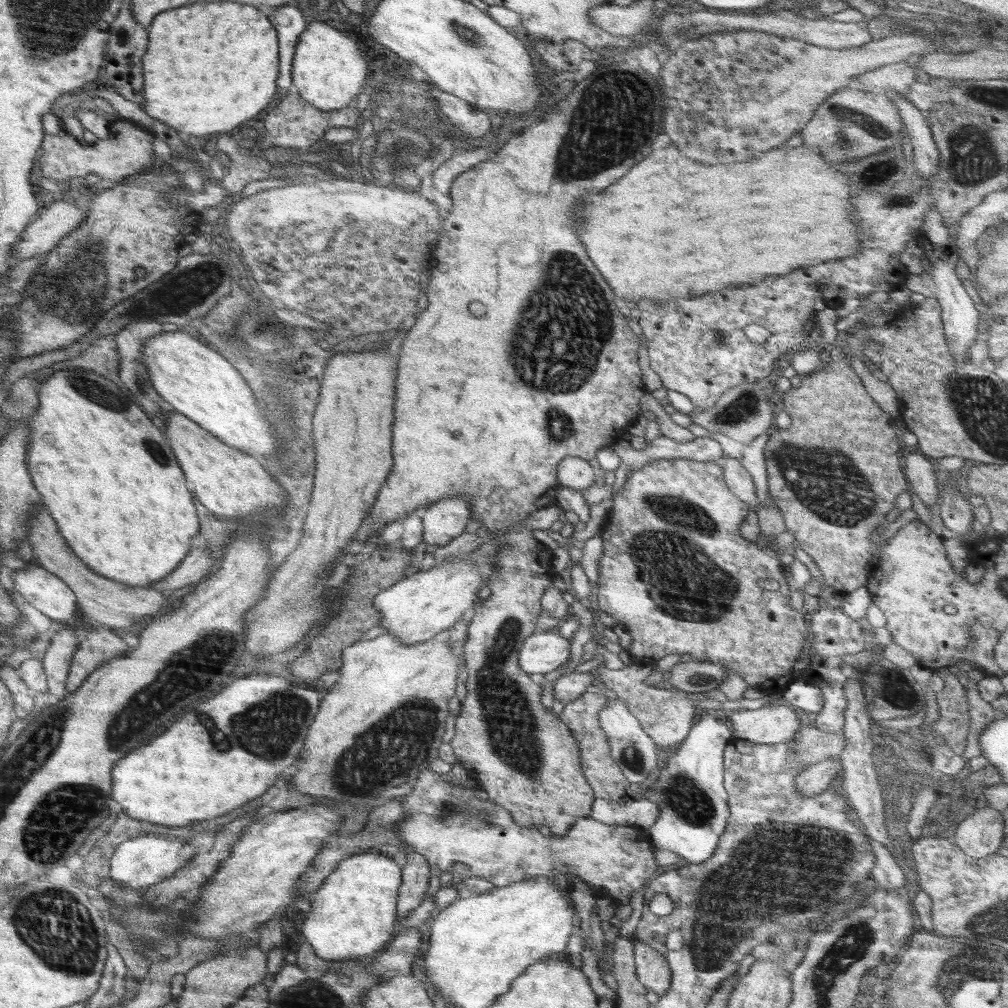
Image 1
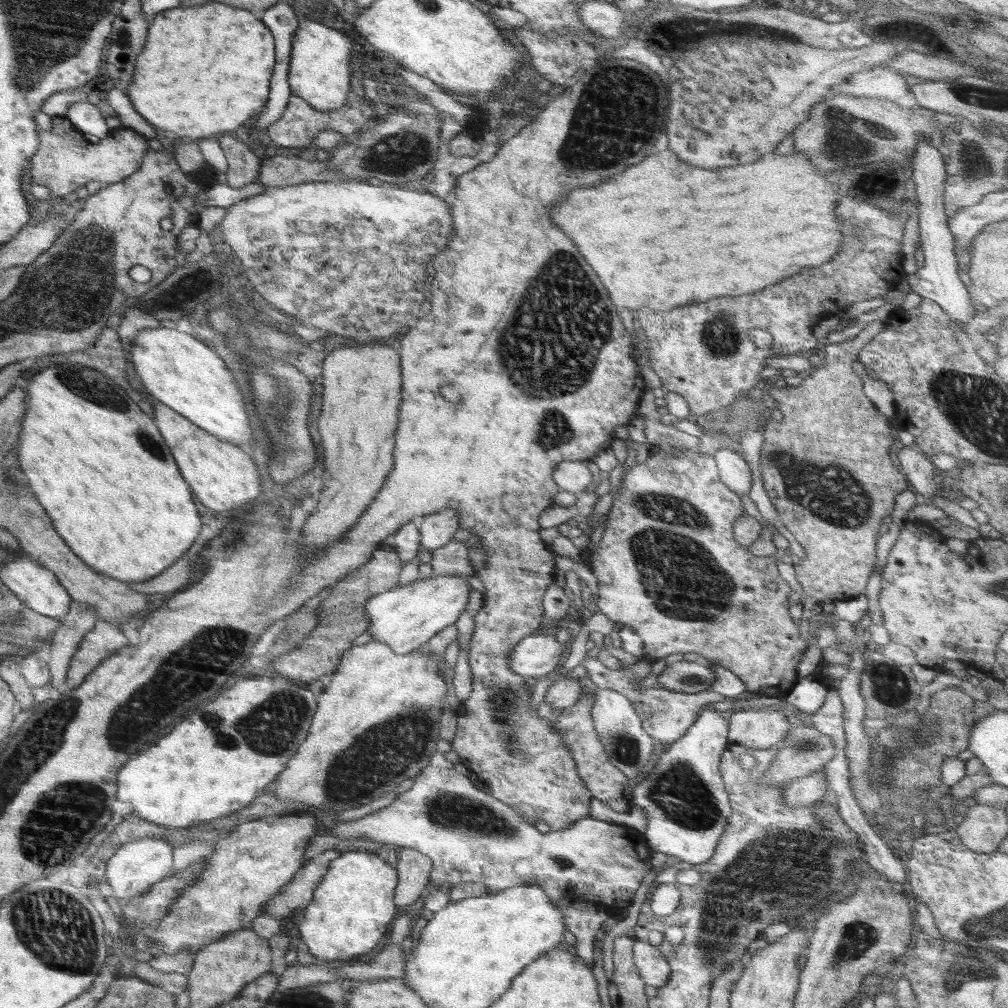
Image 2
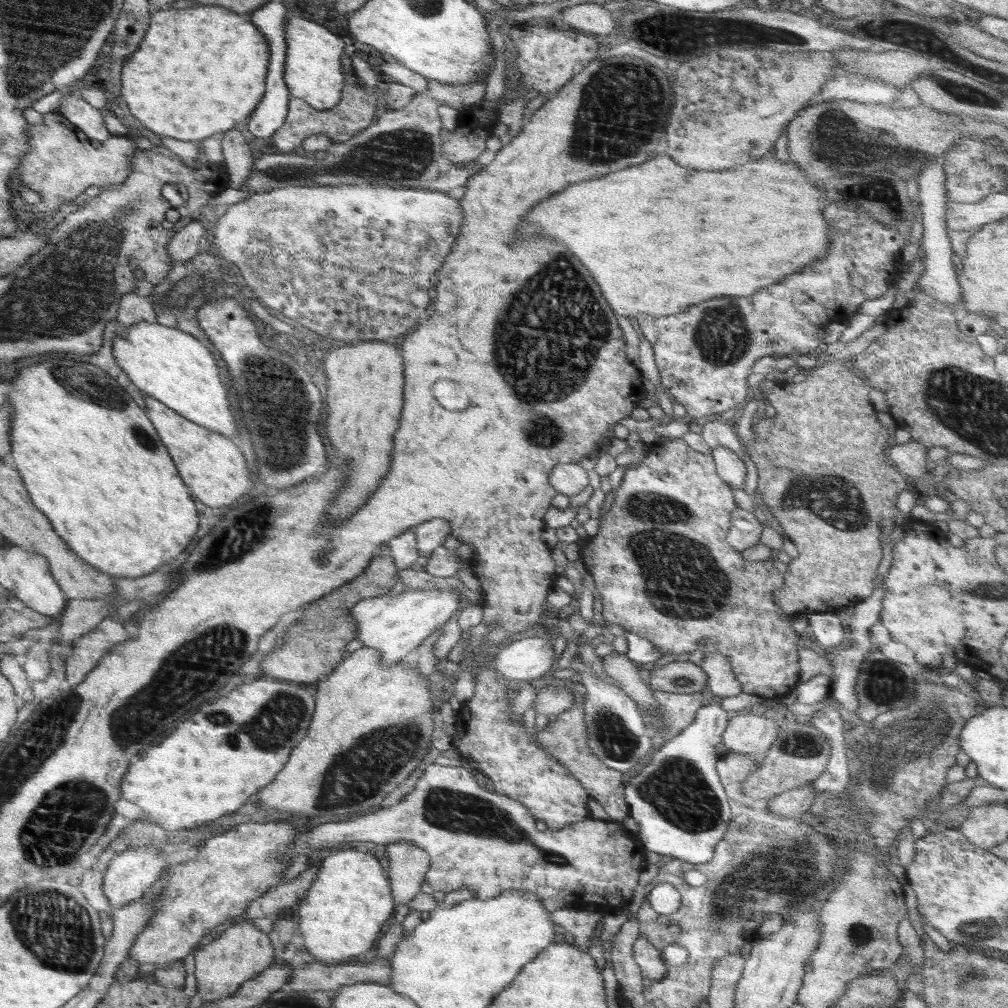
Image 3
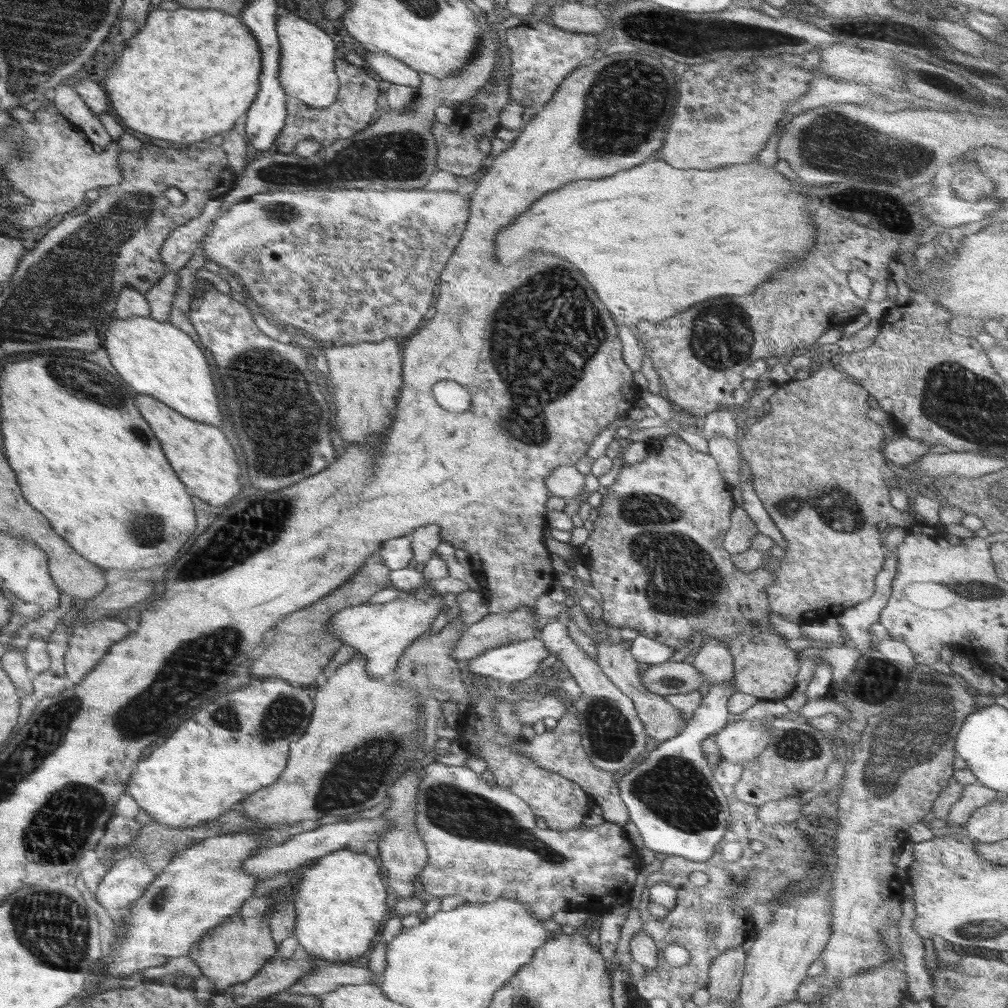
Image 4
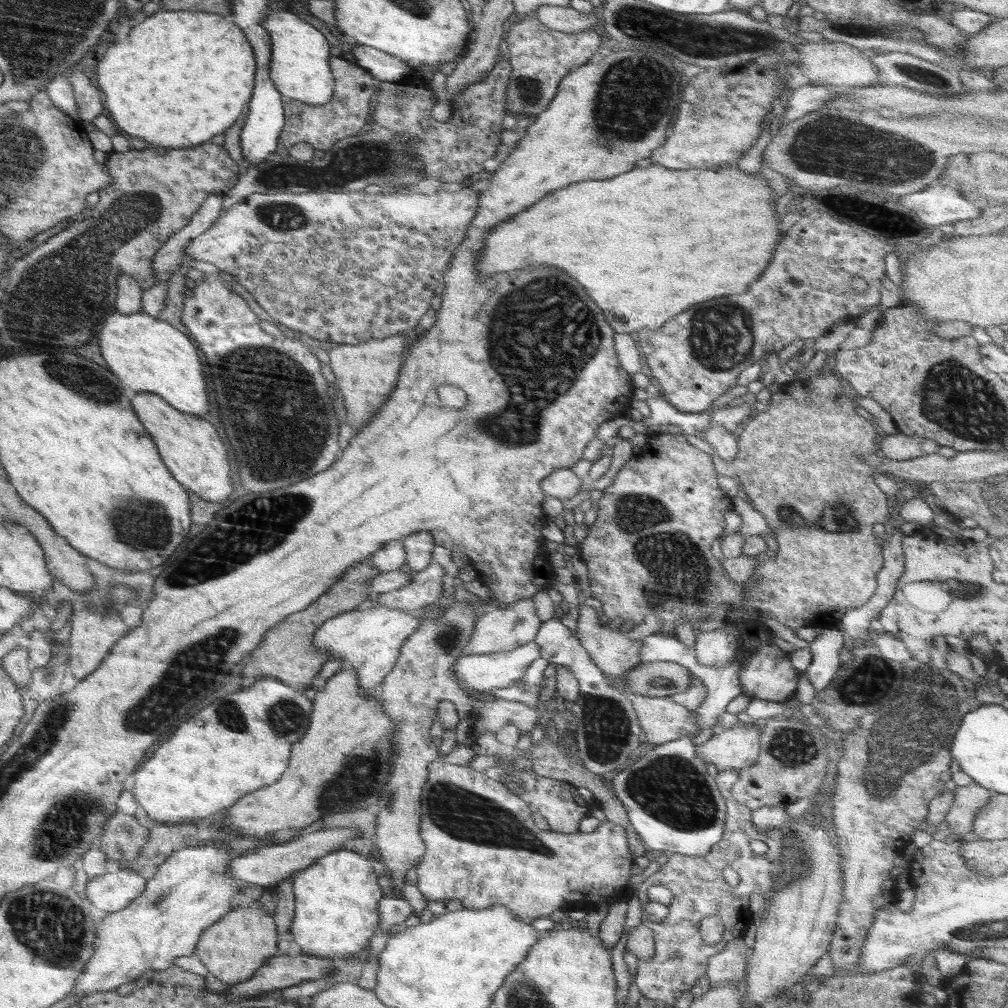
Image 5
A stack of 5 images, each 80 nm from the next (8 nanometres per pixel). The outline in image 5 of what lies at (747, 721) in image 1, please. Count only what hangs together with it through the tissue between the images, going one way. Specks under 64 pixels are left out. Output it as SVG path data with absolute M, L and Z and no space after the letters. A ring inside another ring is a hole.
M736 724L728 729L719 728L697 748L697 756L716 765L719 772L733 768L741 771L752 766L760 752L759 738L762 725Z

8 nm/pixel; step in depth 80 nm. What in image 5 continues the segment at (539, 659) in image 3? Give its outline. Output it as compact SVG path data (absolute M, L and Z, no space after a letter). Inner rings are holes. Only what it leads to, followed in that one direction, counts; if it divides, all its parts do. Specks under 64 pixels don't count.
M528 642L510 652L496 652L486 655L462 655L454 663L453 674L457 682L465 690L474 696L481 696L485 691L495 688L504 688L511 686L523 676L528 665L536 660L541 654L541 649L536 642Z

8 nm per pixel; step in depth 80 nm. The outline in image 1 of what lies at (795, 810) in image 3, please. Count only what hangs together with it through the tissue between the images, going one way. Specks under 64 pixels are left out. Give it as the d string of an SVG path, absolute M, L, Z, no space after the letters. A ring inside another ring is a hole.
M838 758L822 760L808 768L804 768L795 778L797 793L802 796L814 796L822 794L831 784L842 768L841 761Z

